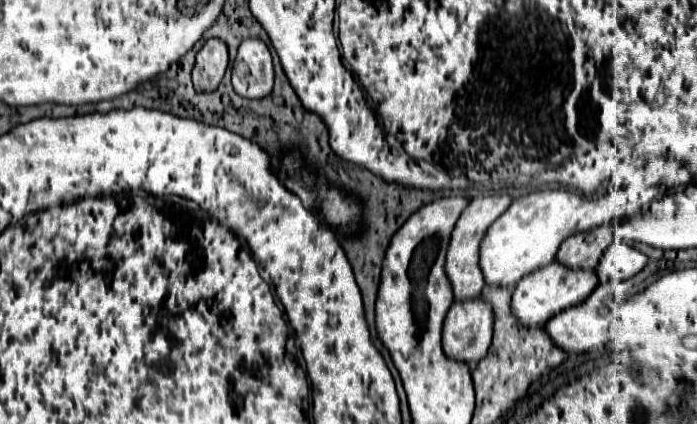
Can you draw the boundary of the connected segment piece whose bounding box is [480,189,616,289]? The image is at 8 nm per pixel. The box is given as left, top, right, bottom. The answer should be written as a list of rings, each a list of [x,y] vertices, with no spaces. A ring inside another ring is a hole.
[[[546,189],[518,197],[488,229],[480,247],[480,267],[488,285],[514,289],[528,273],[552,263],[566,237],[584,229],[594,229],[610,223],[616,217],[616,207],[604,199],[584,199],[568,189]],[[606,209],[606,215],[604,215]],[[604,217],[608,221],[604,221]]]

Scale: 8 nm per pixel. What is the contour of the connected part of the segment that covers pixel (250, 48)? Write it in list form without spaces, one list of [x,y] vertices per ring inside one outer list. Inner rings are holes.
[[[244,39],[232,67],[234,91],[246,99],[260,99],[272,91],[274,69],[270,49],[260,39]]]

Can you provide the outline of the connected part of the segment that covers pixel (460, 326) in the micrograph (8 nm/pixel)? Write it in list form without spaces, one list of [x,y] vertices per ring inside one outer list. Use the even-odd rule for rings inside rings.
[[[474,297],[468,301],[454,301],[446,315],[444,333],[442,333],[442,347],[444,347],[446,357],[464,361],[468,365],[476,365],[480,361],[480,357],[484,357],[484,353],[488,353],[488,349],[490,349],[492,325],[494,325],[492,305],[488,301],[484,301],[482,297]]]

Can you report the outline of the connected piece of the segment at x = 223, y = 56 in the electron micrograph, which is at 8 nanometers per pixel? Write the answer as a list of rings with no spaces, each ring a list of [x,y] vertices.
[[[212,37],[196,55],[196,65],[192,71],[192,81],[196,91],[214,91],[228,65],[228,47],[222,39]]]

